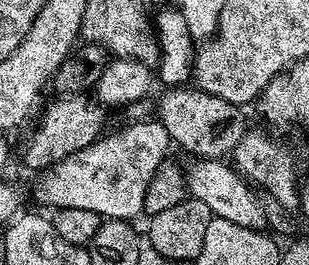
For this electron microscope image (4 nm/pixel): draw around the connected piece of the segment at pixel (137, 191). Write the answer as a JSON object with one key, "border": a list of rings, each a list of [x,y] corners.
{"border":[[[149,117],[143,121],[131,122],[128,126],[121,129],[121,131],[114,131],[110,135],[109,133],[101,134],[100,138],[95,139],[90,145],[86,145],[82,149],[78,149],[74,153],[70,153],[62,161],[53,163],[51,167],[47,168],[43,172],[44,175],[36,183],[36,195],[42,202],[48,206],[48,209],[91,209],[93,213],[98,213],[101,220],[105,219],[127,219],[129,221],[135,220],[135,215],[138,216],[144,210],[144,202],[146,201],[146,193],[150,189],[150,181],[154,181],[154,173],[158,173],[158,165],[162,165],[162,161],[169,158],[170,140],[166,129],[161,125],[159,118]]]}

